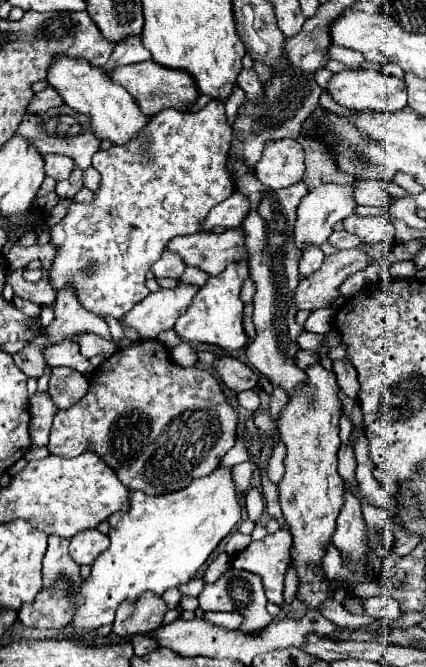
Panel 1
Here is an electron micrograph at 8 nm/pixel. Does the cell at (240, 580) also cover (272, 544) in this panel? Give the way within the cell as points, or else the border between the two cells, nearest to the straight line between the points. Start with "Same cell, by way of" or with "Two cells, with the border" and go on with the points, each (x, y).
Two cells, with the border (234, 568), (250, 571), (251, 573), (256, 573), (257, 575), (260, 575), (268, 601)

